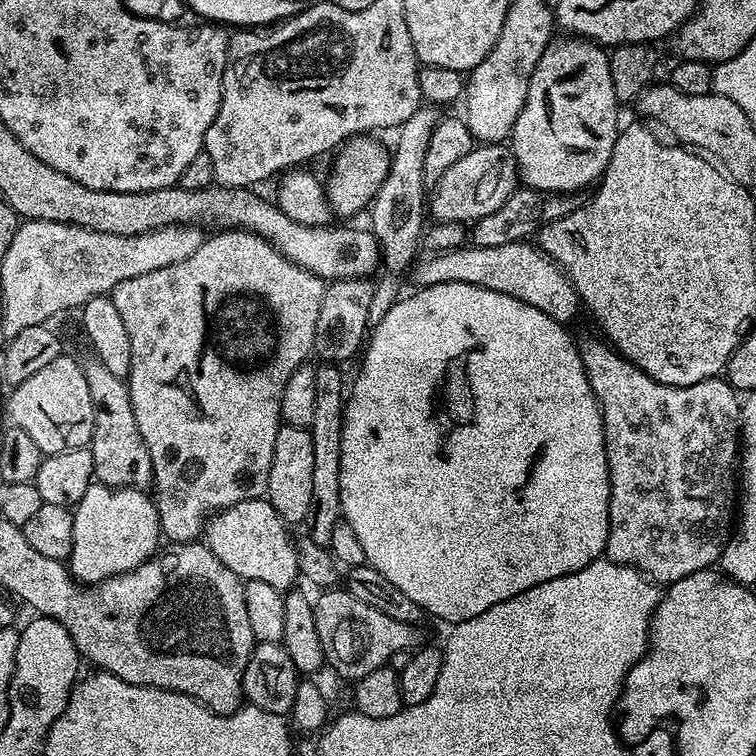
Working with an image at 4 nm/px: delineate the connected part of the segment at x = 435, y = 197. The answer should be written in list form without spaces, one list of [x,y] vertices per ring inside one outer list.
[[[481,143],[473,147],[466,158],[458,158],[438,182],[430,188],[430,216],[433,221],[458,222],[467,225],[469,222],[481,220],[486,214],[494,214],[506,198],[518,187],[516,160],[512,156],[511,147],[503,143]]]

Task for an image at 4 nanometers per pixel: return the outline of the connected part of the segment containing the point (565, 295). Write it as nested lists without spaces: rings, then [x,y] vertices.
[[[519,240],[502,246],[465,246],[449,252],[437,252],[415,261],[412,280],[421,289],[428,289],[442,282],[466,282],[470,286],[482,286],[486,290],[498,290],[498,294],[510,294],[542,314],[561,322],[569,322],[582,312],[580,296],[574,290],[568,275],[532,242]]]

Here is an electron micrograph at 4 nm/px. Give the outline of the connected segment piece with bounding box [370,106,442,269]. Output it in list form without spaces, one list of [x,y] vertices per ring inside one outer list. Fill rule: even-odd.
[[[421,106],[413,116],[400,124],[395,133],[396,149],[391,149],[388,173],[370,205],[370,230],[380,244],[380,258],[385,269],[402,267],[408,259],[411,261],[417,255],[416,248],[418,252],[421,247],[422,233],[426,227],[426,146],[430,144],[430,134],[434,134],[434,126],[441,118],[439,107]]]

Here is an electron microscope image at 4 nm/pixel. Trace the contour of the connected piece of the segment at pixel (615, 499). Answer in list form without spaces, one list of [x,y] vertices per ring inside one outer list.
[[[579,337],[578,347],[604,423],[610,470],[608,537],[604,547],[607,559],[638,569],[660,586],[678,582],[686,574],[703,568],[712,568],[728,545],[728,537],[733,535],[734,513],[738,508],[742,400],[737,389],[724,378],[694,382],[685,388],[659,384],[603,339]]]

